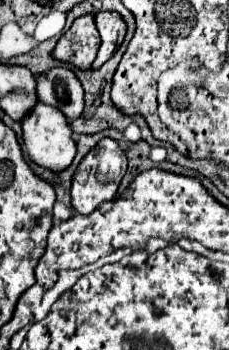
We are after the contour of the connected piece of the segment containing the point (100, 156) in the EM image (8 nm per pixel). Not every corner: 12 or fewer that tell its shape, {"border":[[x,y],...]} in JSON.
{"border":[[102,137],[72,179],[72,207],[88,215],[110,201],[128,157]]}

